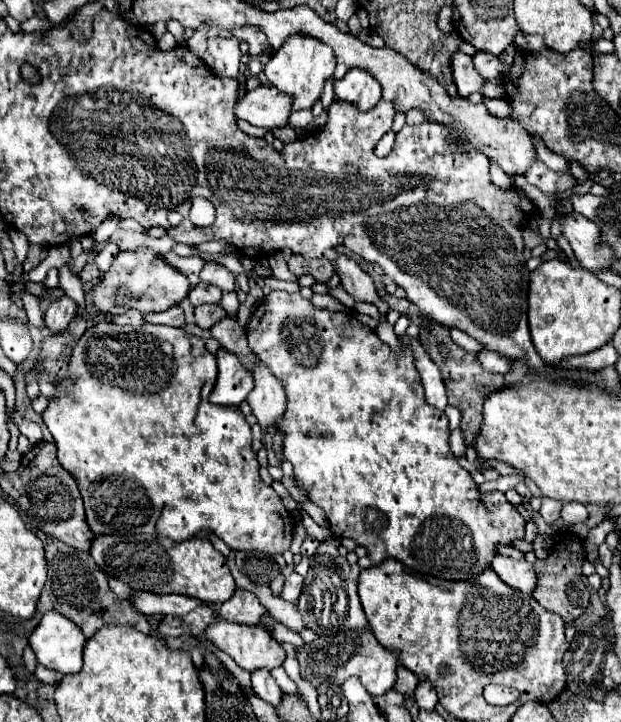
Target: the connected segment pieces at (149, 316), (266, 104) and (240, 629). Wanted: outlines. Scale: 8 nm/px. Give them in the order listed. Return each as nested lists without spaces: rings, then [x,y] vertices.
[[[173,305],[171,309],[167,311],[161,311],[161,313],[145,313],[143,319],[147,323],[159,323],[159,325],[171,325],[171,327],[185,327],[187,321],[185,321],[185,313],[179,305]]]
[[[261,85],[253,91],[247,91],[247,95],[235,105],[235,115],[255,127],[273,131],[289,125],[289,115],[293,111],[291,105],[293,97],[275,87]]]
[[[215,621],[207,627],[205,637],[221,651],[229,653],[245,671],[275,669],[285,661],[285,649],[261,625],[233,625],[229,621]]]

